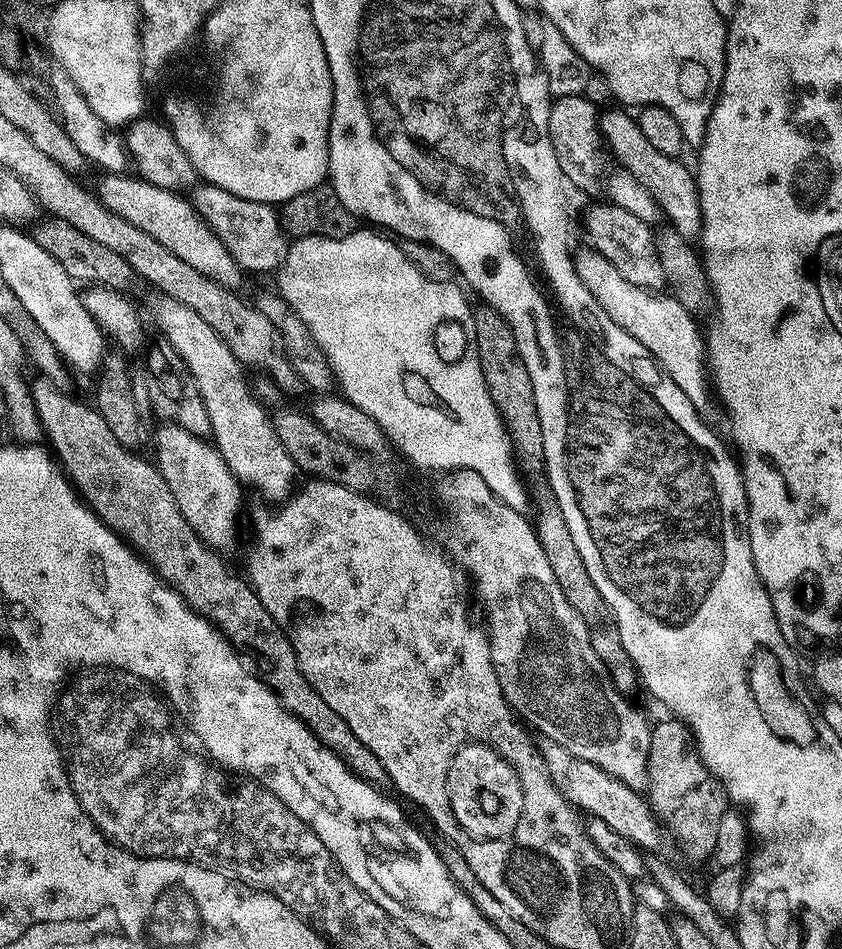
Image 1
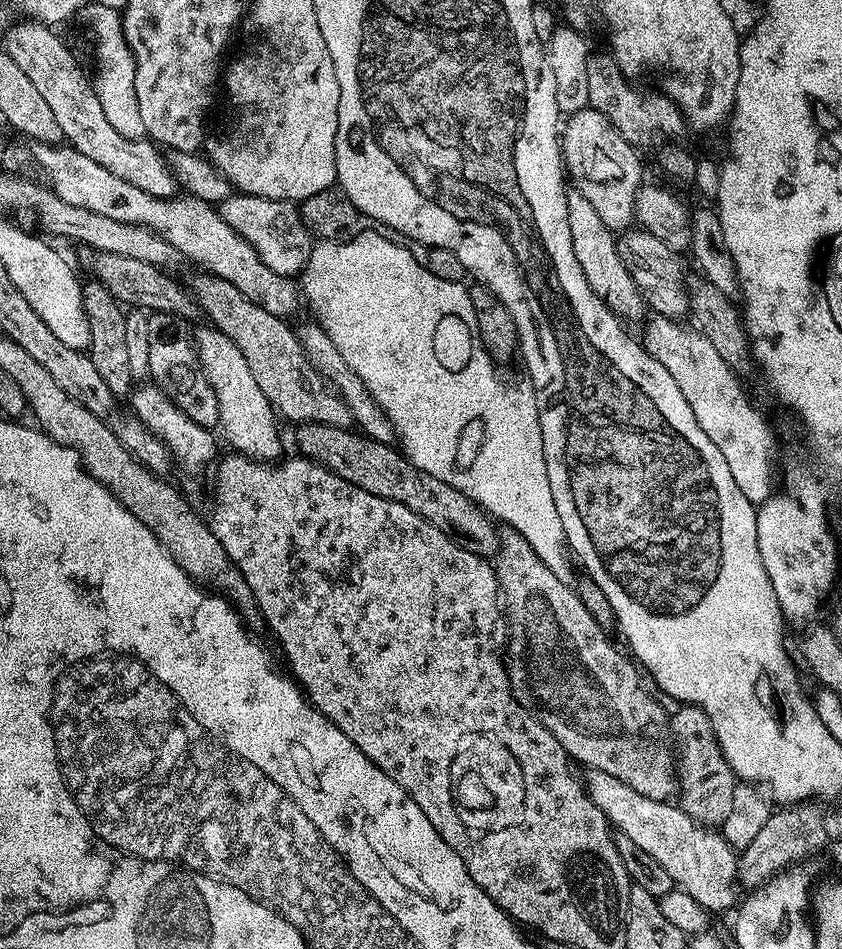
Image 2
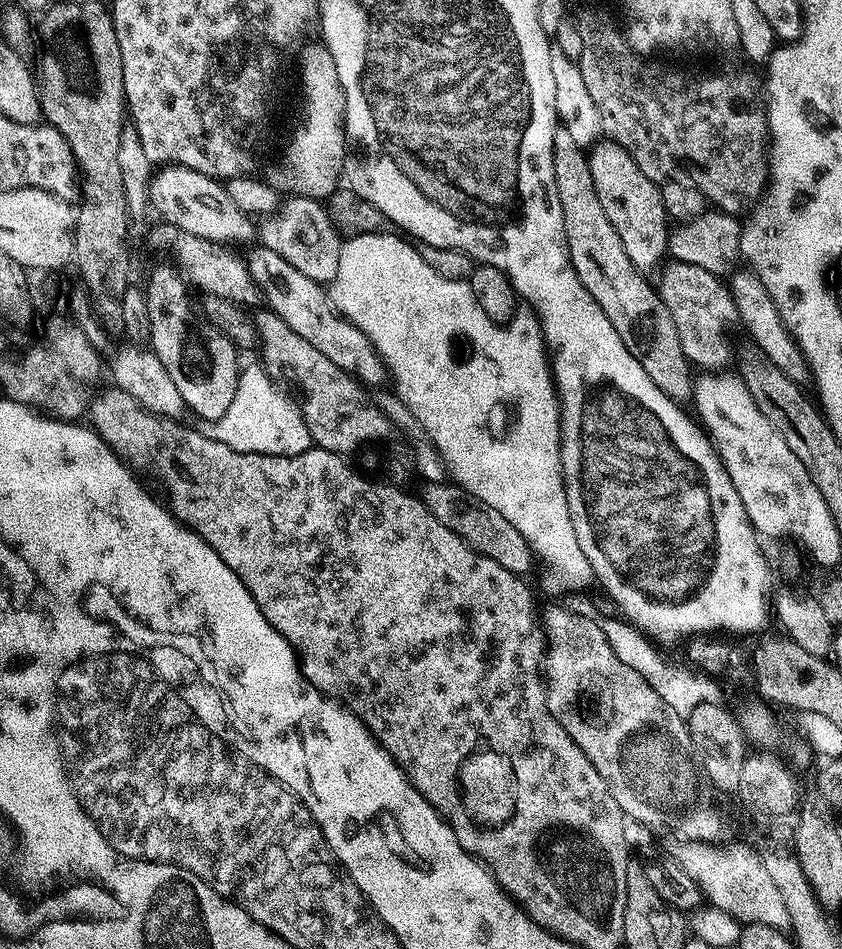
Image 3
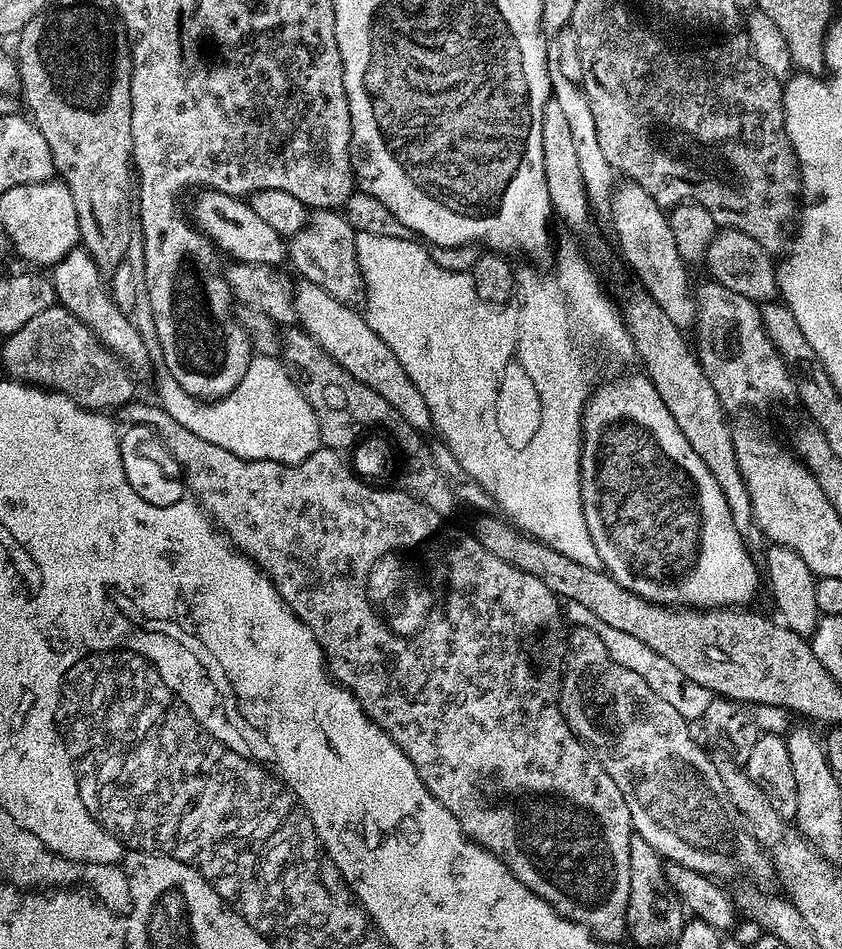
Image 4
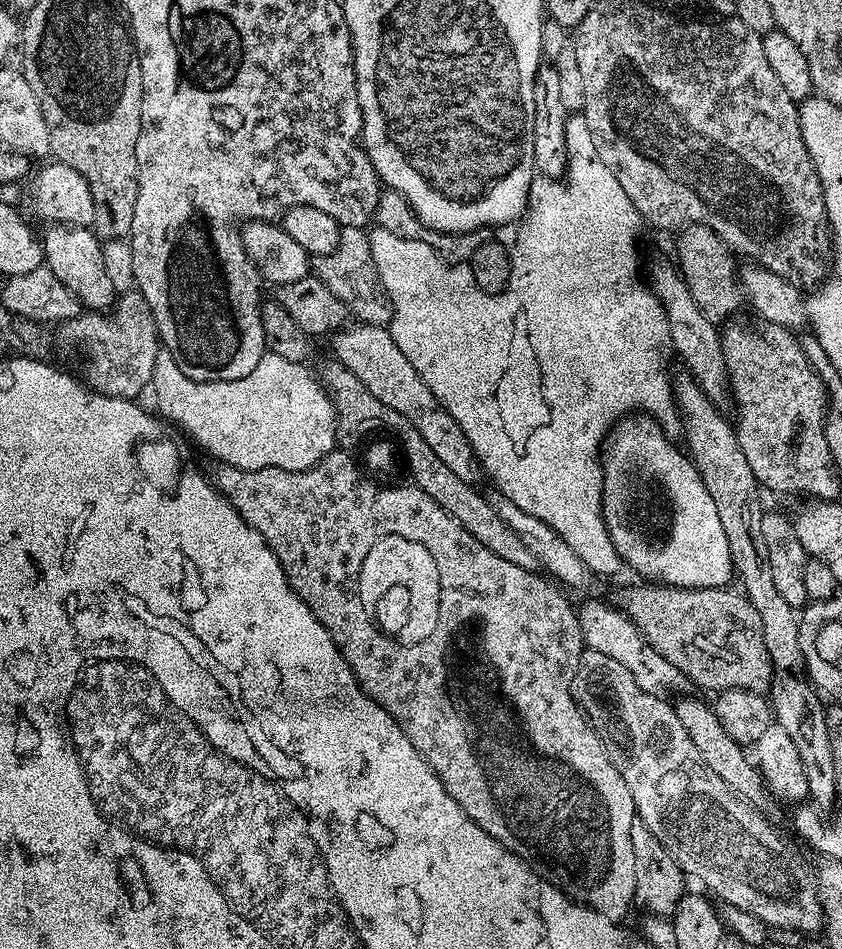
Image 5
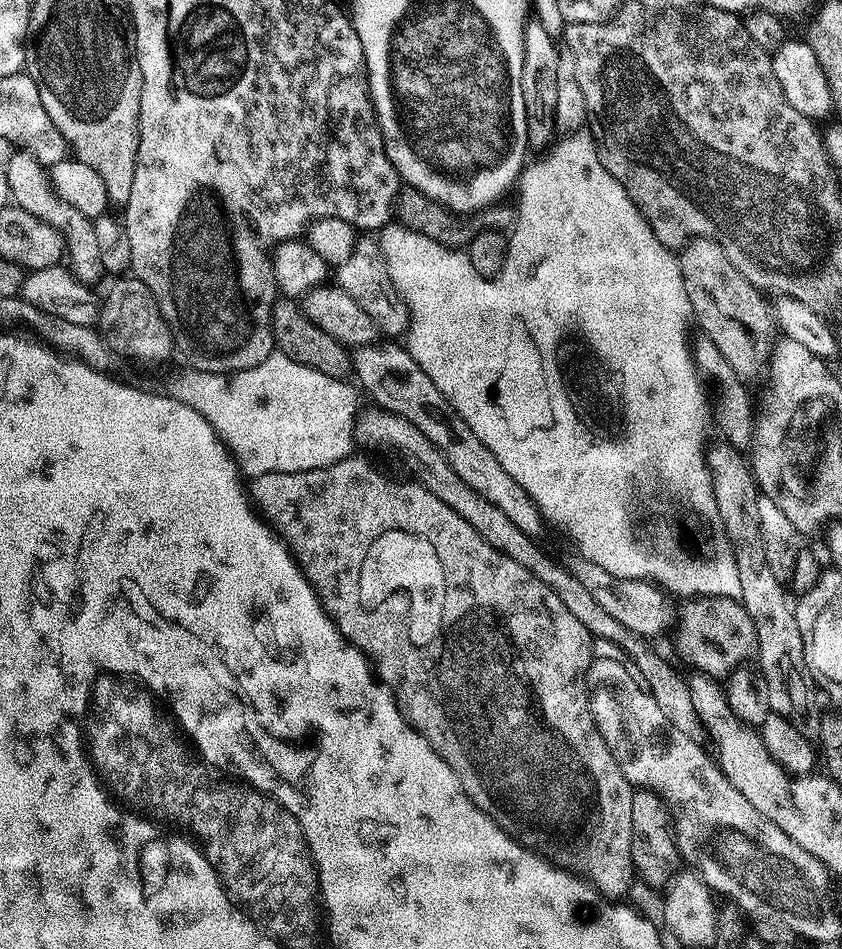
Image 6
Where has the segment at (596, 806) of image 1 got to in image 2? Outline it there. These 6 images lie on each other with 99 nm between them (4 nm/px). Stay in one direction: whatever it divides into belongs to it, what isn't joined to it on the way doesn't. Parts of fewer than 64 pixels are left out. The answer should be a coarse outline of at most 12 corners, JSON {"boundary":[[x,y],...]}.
{"boundary":[[605,772],[588,796],[705,911],[739,901],[715,829]]}

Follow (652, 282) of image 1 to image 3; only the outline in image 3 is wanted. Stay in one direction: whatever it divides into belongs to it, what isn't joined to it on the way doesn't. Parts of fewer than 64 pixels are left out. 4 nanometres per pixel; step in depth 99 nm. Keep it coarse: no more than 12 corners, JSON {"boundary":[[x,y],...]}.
{"boundary":[[673,258],[658,291],[682,354],[723,369],[736,307],[725,281]]}

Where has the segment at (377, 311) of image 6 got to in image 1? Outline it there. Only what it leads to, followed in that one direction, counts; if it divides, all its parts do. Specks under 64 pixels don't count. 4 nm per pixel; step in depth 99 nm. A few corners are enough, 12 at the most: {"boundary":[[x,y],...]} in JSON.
{"boundary":[[197,183],[190,201],[245,273],[288,252],[271,204]]}

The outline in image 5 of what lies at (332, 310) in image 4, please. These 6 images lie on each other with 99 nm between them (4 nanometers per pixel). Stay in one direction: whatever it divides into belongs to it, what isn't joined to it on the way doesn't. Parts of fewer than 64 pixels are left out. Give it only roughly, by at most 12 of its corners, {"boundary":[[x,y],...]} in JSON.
{"boundary":[[352,322],[335,359],[469,482],[482,469],[387,327]]}

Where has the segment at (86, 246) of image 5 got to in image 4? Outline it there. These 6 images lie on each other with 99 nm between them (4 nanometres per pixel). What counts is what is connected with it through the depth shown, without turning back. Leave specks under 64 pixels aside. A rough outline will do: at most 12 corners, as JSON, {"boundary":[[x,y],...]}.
{"boundary":[[85,248],[51,265],[56,304],[133,373],[146,342]]}

